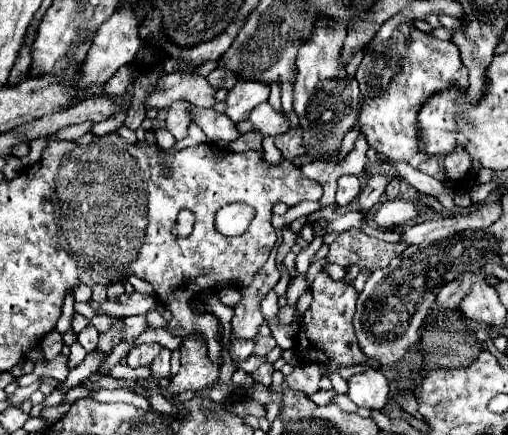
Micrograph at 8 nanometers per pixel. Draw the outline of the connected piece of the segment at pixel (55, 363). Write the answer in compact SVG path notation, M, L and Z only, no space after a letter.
M60 353L52 361L44 361L44 359L38 361L33 372L18 378L17 382L19 386L26 387L38 381L42 375L48 375L48 377L52 377L52 379L56 379L56 381L62 383L62 381L66 381L68 373L70 373L70 369L68 369L68 357Z

